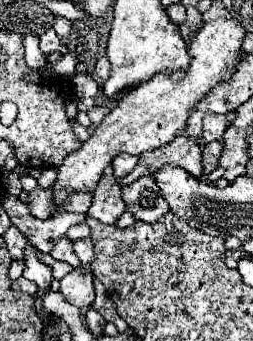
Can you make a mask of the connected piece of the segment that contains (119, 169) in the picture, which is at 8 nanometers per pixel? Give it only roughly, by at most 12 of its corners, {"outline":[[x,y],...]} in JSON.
{"outline":[[119,153],[113,161],[113,175],[125,177],[137,165],[135,155]]}

